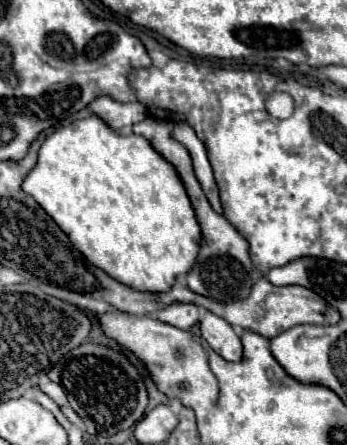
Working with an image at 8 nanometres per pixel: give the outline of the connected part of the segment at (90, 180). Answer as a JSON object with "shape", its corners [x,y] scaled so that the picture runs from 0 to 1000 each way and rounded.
{"shape":[[[282,258],[225,267],[138,303],[115,326],[110,366],[63,407],[63,429],[110,452],[265,596],[380,649],[478,654],[513,618],[542,613],[559,596],[559,569],[571,569],[576,551],[576,506],[559,497],[559,470],[548,470],[548,447],[513,389],[415,308],[386,299],[352,303]]]}

